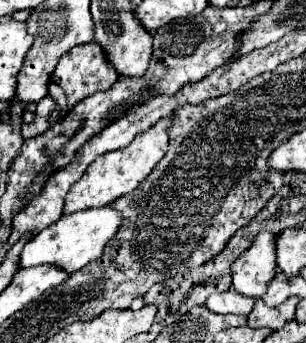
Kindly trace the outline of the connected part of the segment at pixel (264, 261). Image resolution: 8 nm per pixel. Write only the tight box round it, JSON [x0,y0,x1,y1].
[232,233,276,299]

